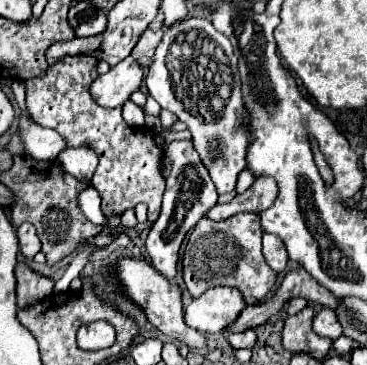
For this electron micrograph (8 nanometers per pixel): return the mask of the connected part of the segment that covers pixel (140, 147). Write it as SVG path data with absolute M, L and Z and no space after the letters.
M65 56L61 62L57 62L57 66L51 66L45 74L45 78L35 78L25 82L27 88L27 110L33 116L35 122L39 122L41 126L53 128L57 130L67 148L75 148L75 146L89 146L91 150L95 150L95 154L99 156L99 166L97 172L91 178L91 186L101 194L101 210L105 216L121 216L125 210L133 208L139 202L145 202L149 208L149 220L155 220L161 208L161 198L163 198L163 190L165 190L165 178L161 176L161 160L163 160L163 150L157 146L155 142L155 132L149 128L141 128L139 134L129 128L123 122L121 107L114 109L101 108L93 98L91 98L91 84L93 80L99 76L97 74L97 64L99 60L93 56Z

